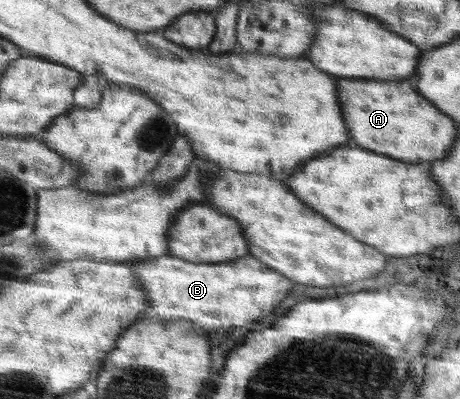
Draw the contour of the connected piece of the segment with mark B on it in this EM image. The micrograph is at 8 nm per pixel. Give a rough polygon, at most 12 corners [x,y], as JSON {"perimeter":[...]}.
{"perimeter":[[254,256],[130,260],[149,308],[196,330],[255,327],[294,281]]}

